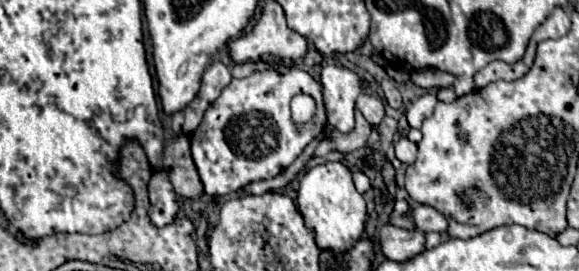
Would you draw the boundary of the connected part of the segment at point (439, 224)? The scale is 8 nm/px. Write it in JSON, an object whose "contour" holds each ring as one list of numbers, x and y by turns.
{"contour":[[430,206,412,208,412,220,422,232,446,232,446,218]]}

